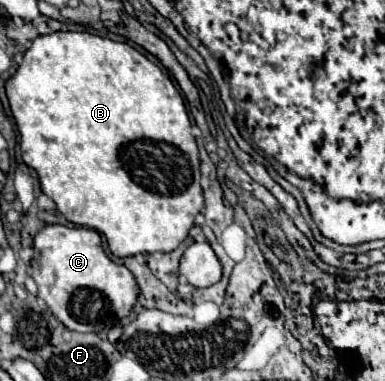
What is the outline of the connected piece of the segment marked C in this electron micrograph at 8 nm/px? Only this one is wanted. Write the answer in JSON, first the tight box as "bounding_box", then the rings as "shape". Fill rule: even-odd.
{"bounding_box":[31,224,141,330],"shape":[[[49,224],[35,236],[33,250],[31,276],[39,288],[39,298],[45,300],[51,314],[69,330],[109,330],[127,318],[139,300],[141,290],[135,276],[125,266],[109,260],[101,244],[101,234],[93,228]]]}

